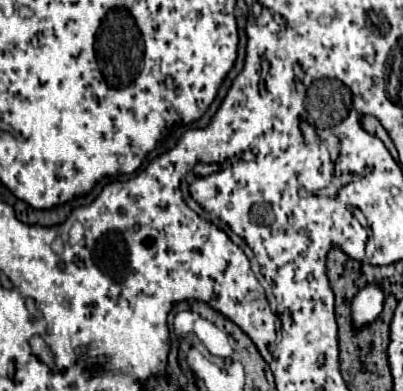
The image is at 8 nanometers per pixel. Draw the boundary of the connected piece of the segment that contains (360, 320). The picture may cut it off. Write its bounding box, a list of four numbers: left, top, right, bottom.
[351,284,385,330]

